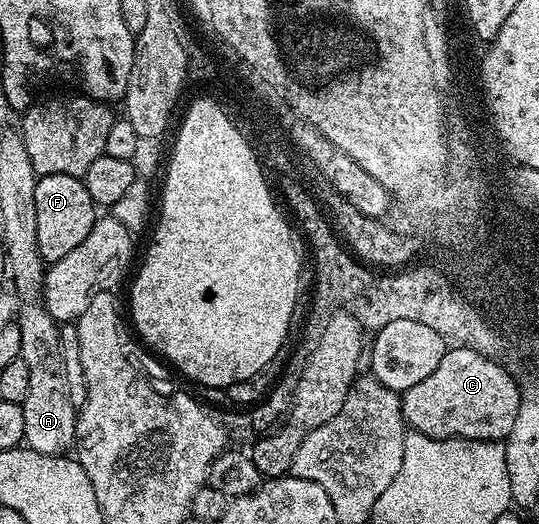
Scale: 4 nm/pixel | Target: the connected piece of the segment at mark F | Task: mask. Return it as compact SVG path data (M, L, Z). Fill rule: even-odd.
M50 174L39 177L34 186L34 226L36 249L45 265L52 265L64 258L74 246L80 245L90 234L98 219L98 205L90 198L83 179L70 174Z

